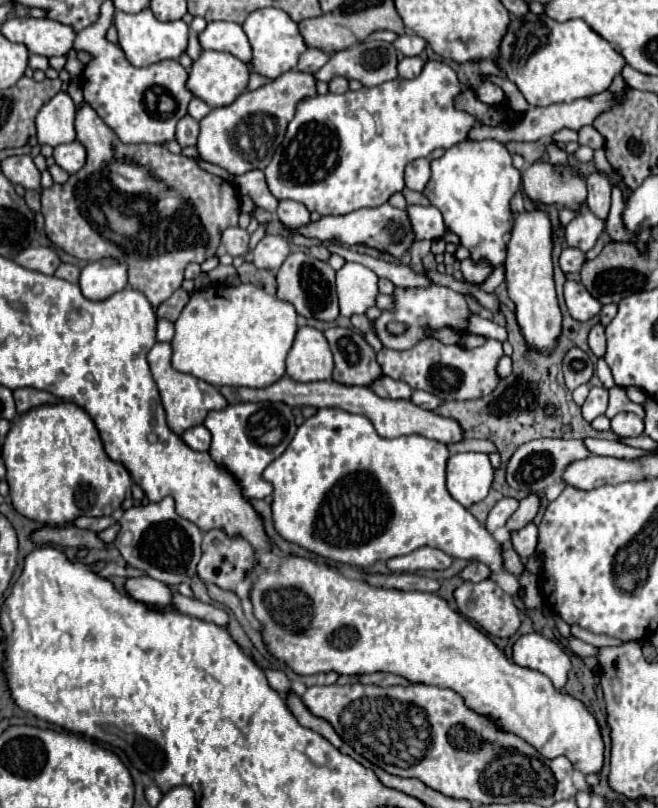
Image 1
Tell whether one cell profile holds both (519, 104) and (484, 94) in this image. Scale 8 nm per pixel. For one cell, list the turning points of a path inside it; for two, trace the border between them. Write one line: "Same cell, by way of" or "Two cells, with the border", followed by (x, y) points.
Two cells, with the border (484, 82), (493, 82), (504, 91), (506, 98), (505, 105)

